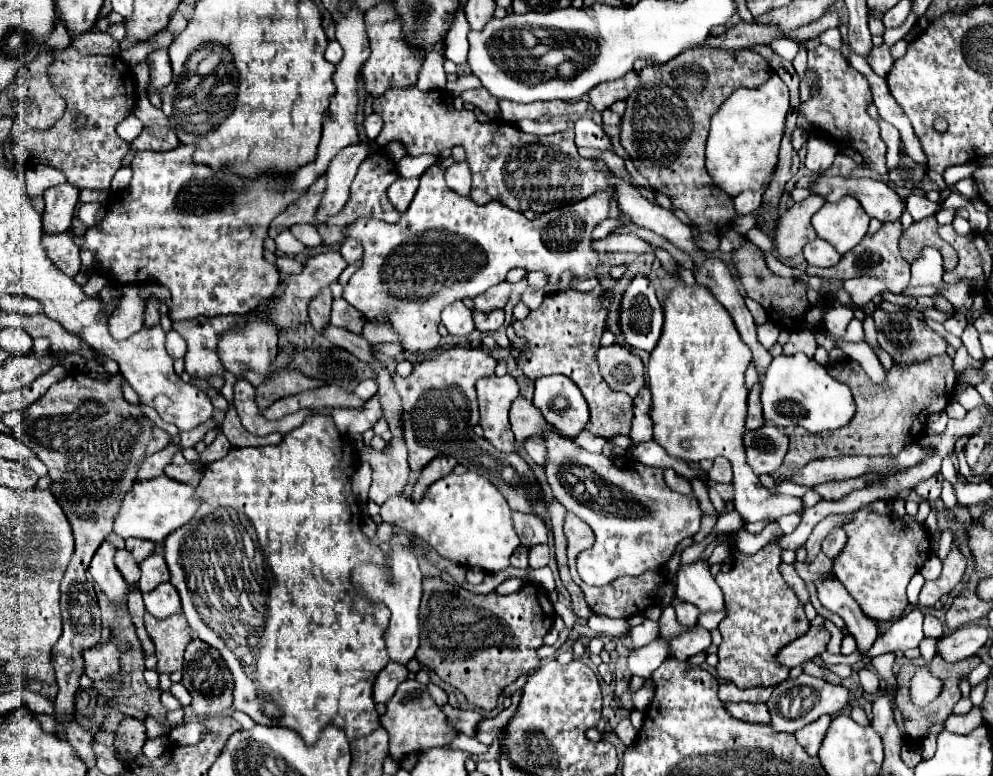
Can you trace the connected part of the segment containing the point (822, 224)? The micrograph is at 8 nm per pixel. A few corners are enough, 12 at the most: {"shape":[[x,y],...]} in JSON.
{"shape":[[852,196],[812,216],[840,254],[866,236],[870,218]]}

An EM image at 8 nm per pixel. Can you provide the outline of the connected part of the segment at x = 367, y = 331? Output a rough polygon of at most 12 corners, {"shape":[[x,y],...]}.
{"shape":[[386,320],[366,322],[362,336],[370,342],[394,342]]}

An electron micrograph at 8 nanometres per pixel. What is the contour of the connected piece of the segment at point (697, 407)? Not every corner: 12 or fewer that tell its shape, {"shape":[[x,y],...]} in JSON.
{"shape":[[698,286],[664,296],[650,352],[654,440],[724,456],[744,522],[802,500],[746,466],[744,372],[726,308]]}

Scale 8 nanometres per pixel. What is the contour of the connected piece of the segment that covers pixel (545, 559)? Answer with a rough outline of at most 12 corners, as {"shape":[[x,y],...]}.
{"shape":[[548,544],[530,548],[530,568],[542,568],[550,562]]}

